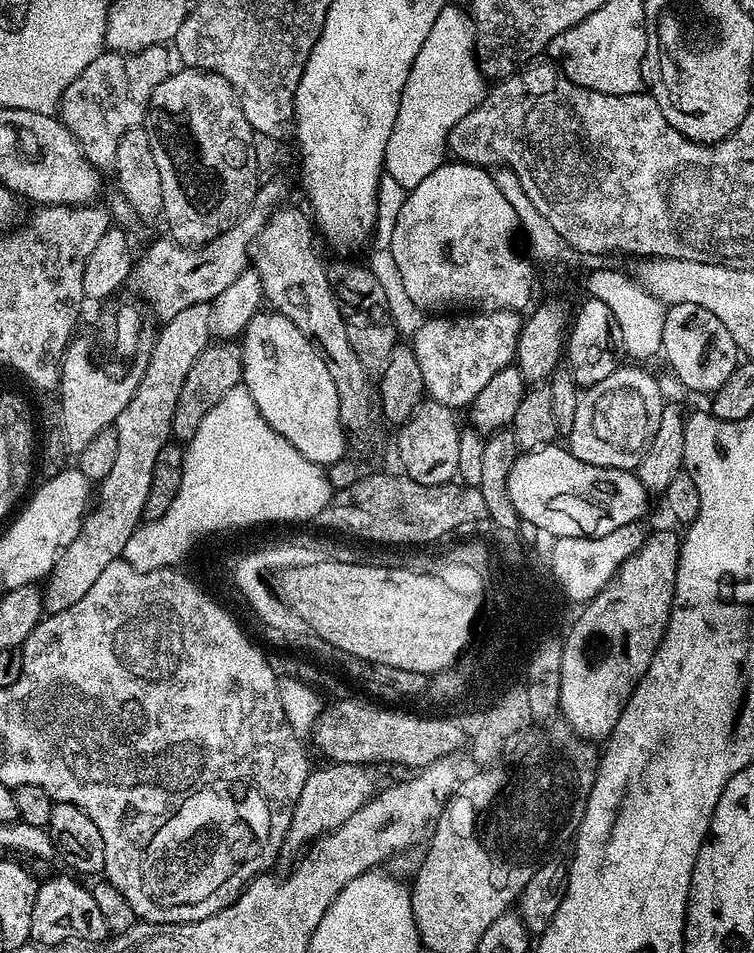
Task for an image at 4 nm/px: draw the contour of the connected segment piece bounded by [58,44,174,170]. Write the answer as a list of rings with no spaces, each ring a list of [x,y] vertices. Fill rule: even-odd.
[[[162,44],[150,46],[141,52],[101,51],[100,56],[94,58],[94,62],[90,62],[90,66],[86,66],[86,70],[82,70],[82,74],[78,78],[74,78],[74,82],[70,82],[70,86],[66,86],[60,99],[58,118],[66,126],[66,130],[70,130],[72,137],[80,143],[82,154],[92,163],[93,168],[97,170],[111,169],[116,162],[118,142],[122,142],[122,138],[130,130],[139,128],[145,123],[150,94],[154,94],[158,82],[167,78],[174,68],[173,57],[170,52],[170,57],[168,57],[167,51],[169,52],[169,49]]]

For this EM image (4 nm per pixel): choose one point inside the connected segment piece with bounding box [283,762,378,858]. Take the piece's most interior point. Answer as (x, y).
(332, 794)

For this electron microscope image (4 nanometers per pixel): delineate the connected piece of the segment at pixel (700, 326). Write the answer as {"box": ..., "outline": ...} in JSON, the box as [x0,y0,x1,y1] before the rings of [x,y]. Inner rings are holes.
{"box":[662,304,738,394],"outline":[[[674,304],[664,313],[662,356],[672,363],[672,372],[692,392],[711,394],[720,389],[722,382],[734,374],[738,365],[738,349],[734,338],[718,322],[710,310],[693,304]]]}

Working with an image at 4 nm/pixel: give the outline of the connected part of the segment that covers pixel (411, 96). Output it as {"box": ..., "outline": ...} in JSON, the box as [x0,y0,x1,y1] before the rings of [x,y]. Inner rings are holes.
{"box":[384,6,486,190],"outline":[[[445,6],[438,14],[426,42],[422,42],[422,50],[418,50],[418,58],[414,58],[414,66],[406,78],[406,86],[402,90],[402,98],[398,106],[398,118],[394,122],[394,130],[390,134],[390,142],[386,142],[384,155],[384,172],[394,178],[399,186],[406,190],[418,186],[426,174],[430,174],[446,160],[448,135],[459,120],[466,118],[486,97],[486,77],[480,71],[476,59],[476,34],[471,19],[458,9]]]}

